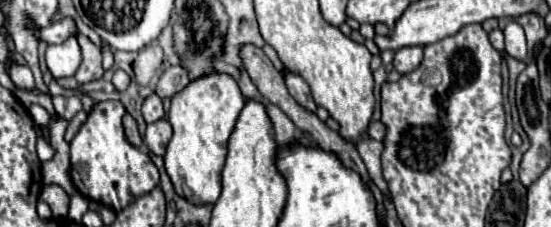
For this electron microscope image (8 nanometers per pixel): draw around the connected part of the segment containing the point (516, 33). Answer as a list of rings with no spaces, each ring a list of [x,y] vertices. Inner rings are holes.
[[[509,21],[505,27],[505,51],[515,59],[527,59],[527,43],[523,27],[517,21]]]

